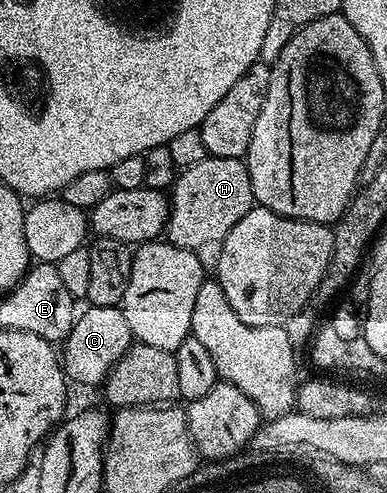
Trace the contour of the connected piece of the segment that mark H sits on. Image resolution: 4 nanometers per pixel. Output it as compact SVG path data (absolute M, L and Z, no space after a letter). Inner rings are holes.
M205 154L202 162L194 162L194 166L183 169L172 183L166 225L167 243L193 250L201 250L200 248L206 247L207 244L215 245L223 241L225 234L234 226L234 222L241 220L253 207L247 163L241 158L218 158Z

